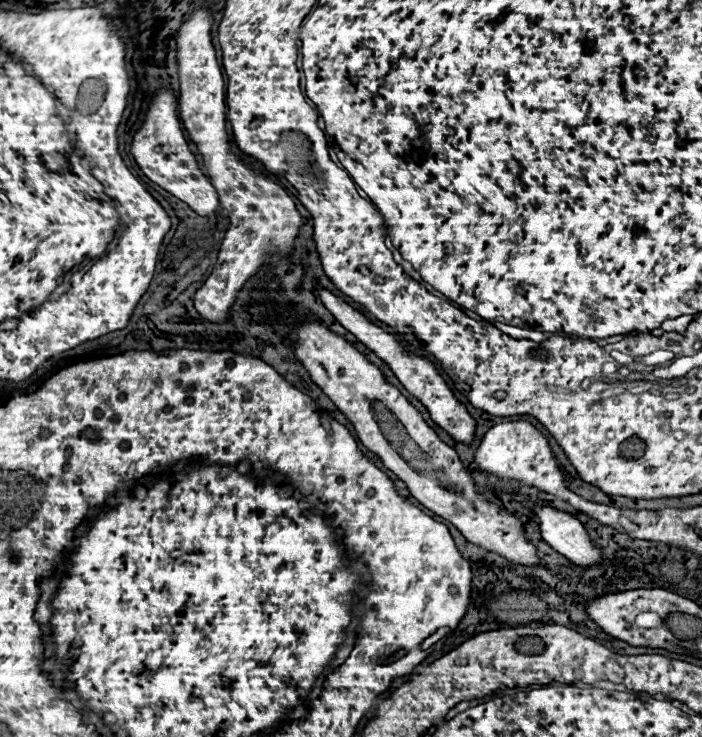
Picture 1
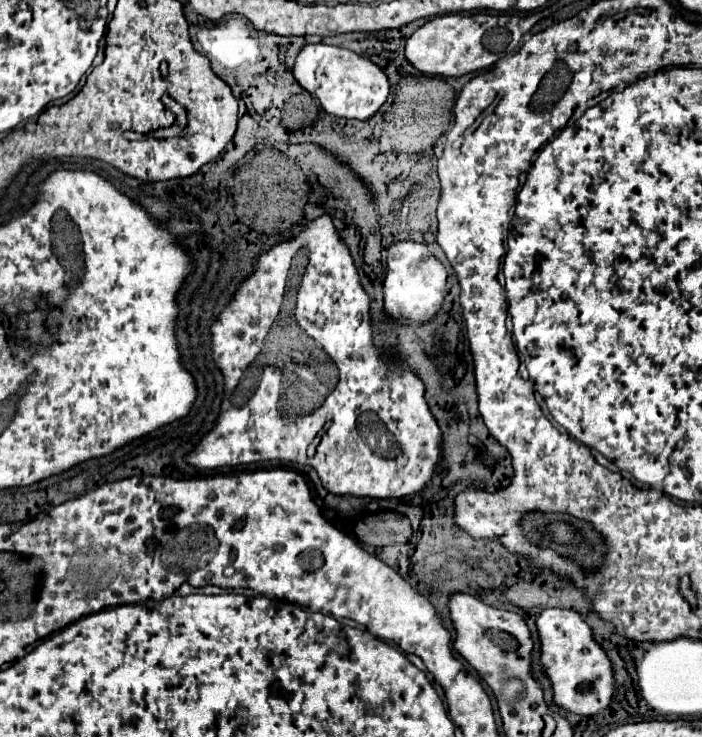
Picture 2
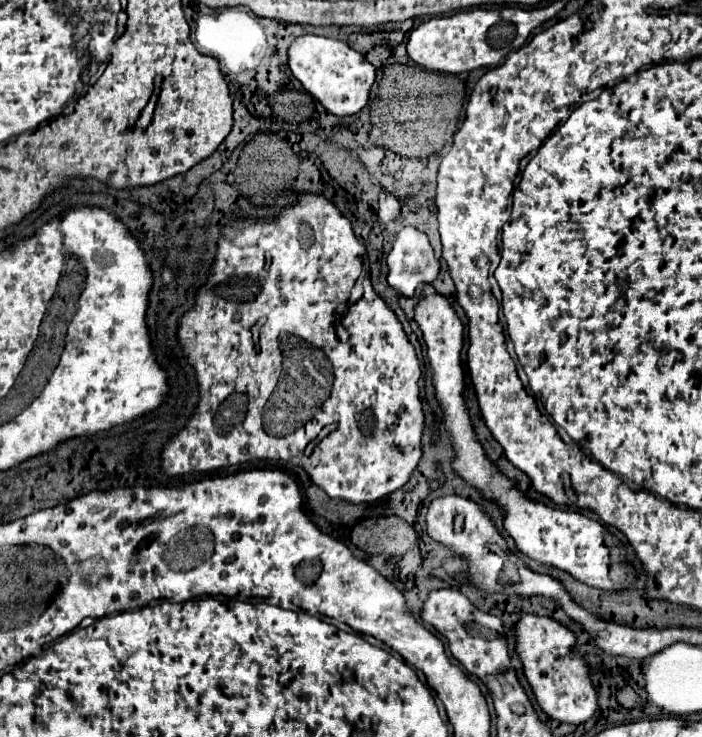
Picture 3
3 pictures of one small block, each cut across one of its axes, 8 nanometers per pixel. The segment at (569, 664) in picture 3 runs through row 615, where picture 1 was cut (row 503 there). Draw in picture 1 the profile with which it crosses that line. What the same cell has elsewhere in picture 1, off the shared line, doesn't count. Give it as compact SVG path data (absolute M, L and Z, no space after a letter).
M520 498L520 502L534 508L538 522L542 524L542 538L568 560L578 566L592 566L602 560L602 552L590 542L578 518L550 506L536 506L532 500Z

